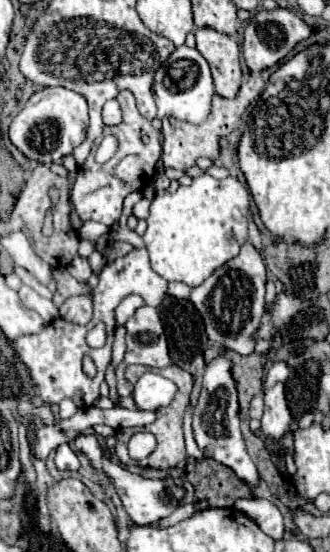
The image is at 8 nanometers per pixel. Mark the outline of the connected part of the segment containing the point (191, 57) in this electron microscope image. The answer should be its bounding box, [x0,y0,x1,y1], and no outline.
[152,46,214,124]

